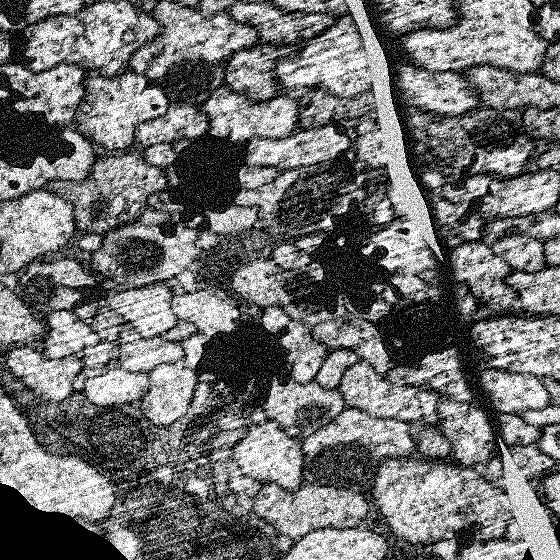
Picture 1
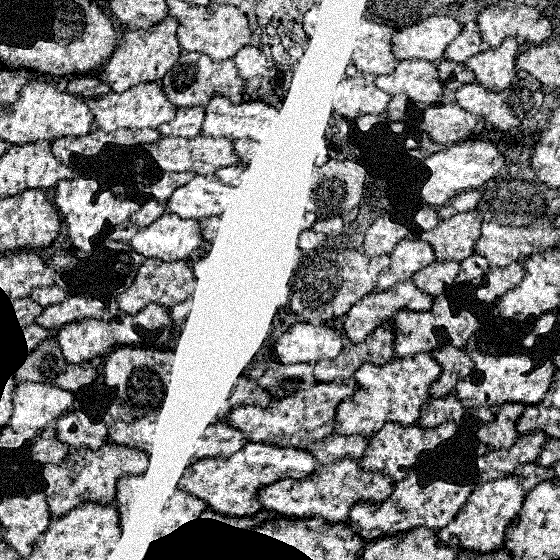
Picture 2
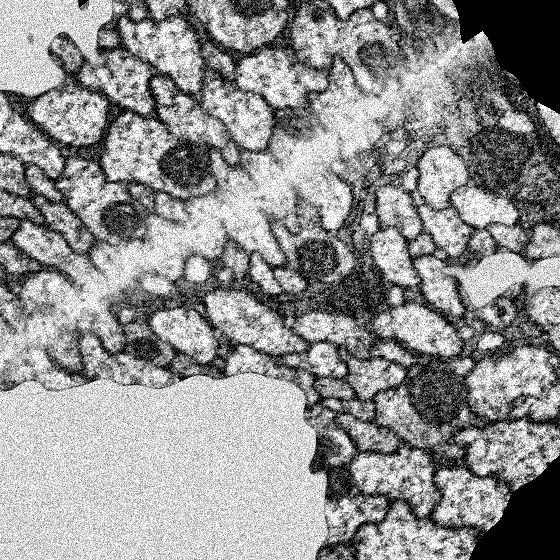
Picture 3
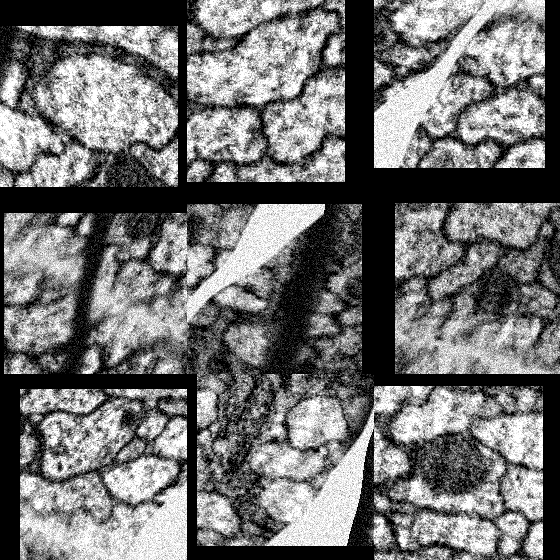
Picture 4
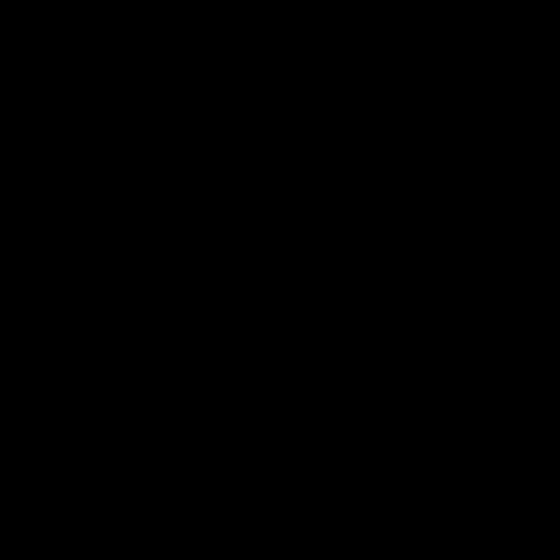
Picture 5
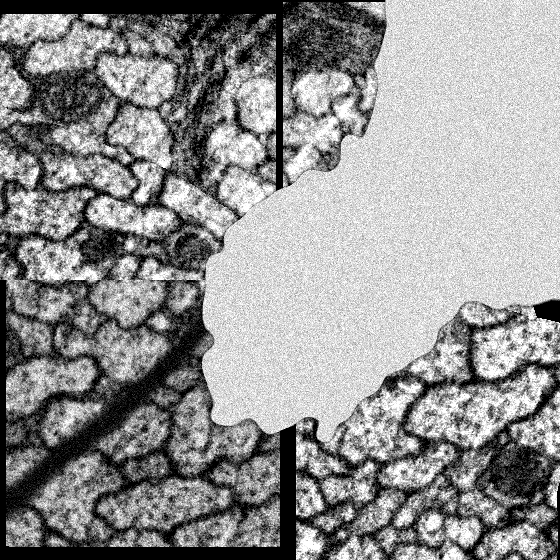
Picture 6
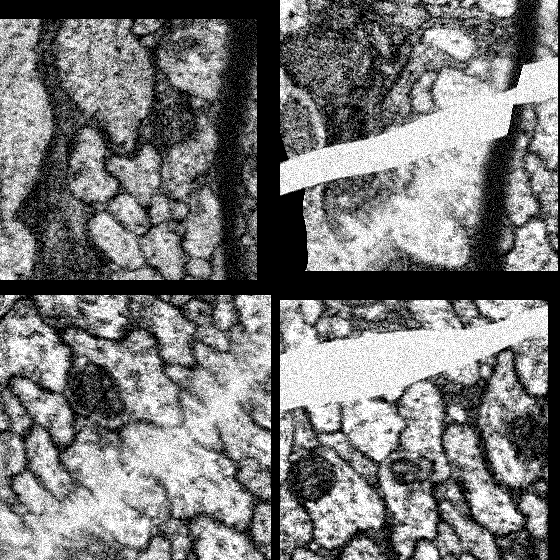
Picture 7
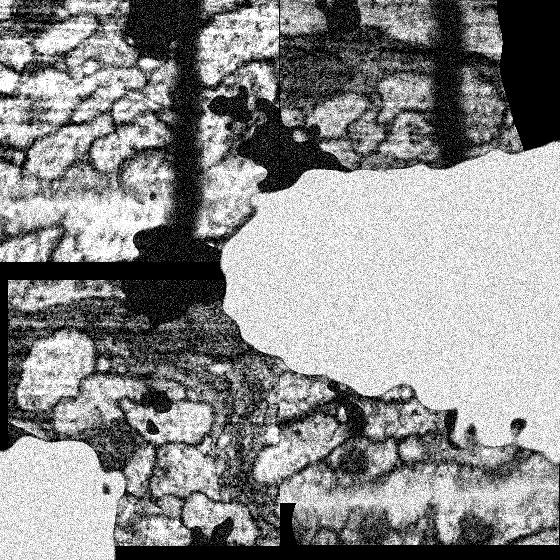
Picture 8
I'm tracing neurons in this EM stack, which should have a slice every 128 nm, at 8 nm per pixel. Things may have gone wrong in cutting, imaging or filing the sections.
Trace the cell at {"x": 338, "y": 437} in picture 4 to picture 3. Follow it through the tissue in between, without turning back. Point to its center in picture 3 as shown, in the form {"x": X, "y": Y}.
{"x": 441, "y": 172}

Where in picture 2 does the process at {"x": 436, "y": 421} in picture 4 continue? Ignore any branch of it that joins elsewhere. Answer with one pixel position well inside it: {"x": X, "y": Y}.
{"x": 141, "y": 2}

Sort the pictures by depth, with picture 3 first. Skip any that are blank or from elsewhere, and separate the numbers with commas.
3, 2, 7, 1, 8, 6, 4

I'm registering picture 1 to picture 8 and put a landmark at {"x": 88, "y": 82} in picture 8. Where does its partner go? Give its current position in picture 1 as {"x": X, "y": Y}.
{"x": 252, "y": 202}

